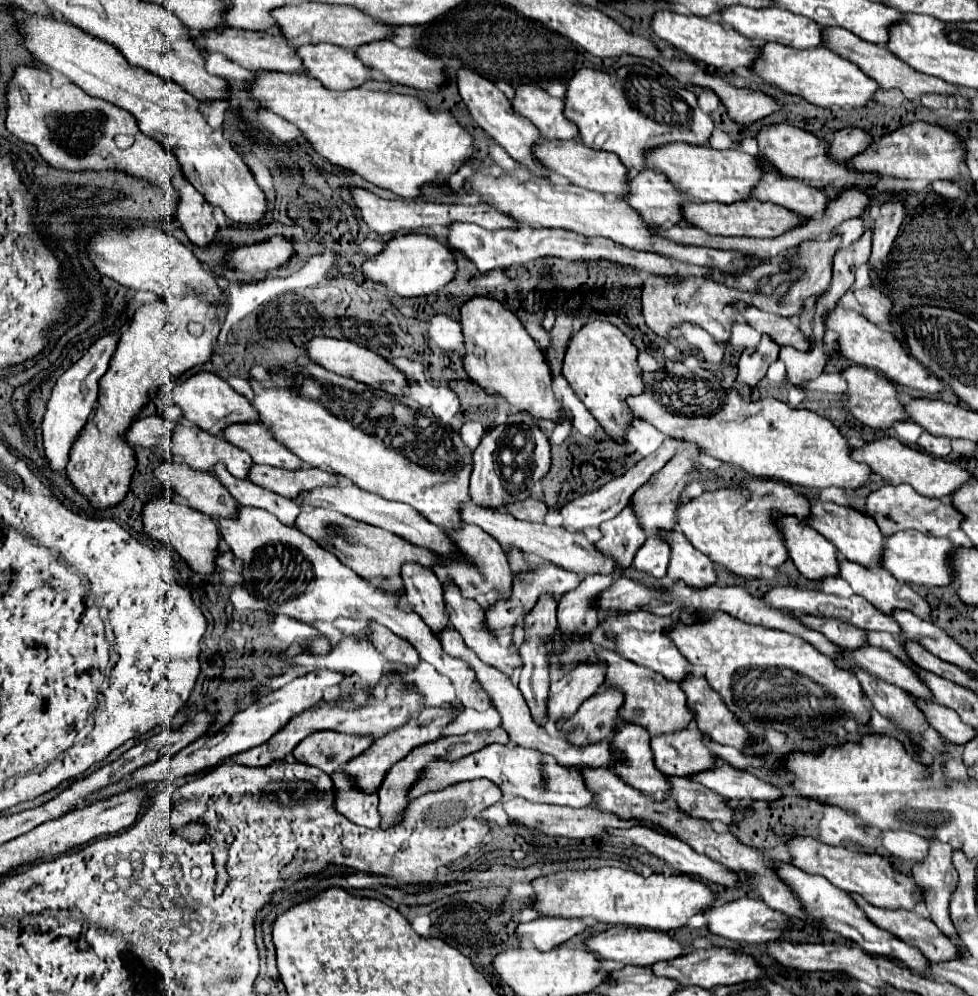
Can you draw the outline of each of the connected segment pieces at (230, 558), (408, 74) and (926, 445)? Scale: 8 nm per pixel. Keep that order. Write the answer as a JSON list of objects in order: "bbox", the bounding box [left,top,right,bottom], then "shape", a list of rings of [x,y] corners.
[{"bbox":[217,551,241,573],"shape":[[[223,551],[217,557],[217,567],[219,569],[229,569],[233,573],[241,573],[241,561],[231,553],[231,551]]]},{"bbox":[357,41,445,91],"shape":[[[393,41],[385,43],[367,43],[367,47],[357,49],[357,57],[367,65],[373,67],[375,71],[383,73],[391,83],[415,87],[415,89],[429,89],[429,91],[439,91],[439,87],[445,83],[445,73],[443,73],[443,61],[433,59],[425,55],[419,49],[401,49]]]},{"bbox":[917,431,951,457],"shape":[[[927,431],[919,437],[917,443],[925,453],[929,453],[933,457],[947,457],[951,453],[951,441],[947,437],[935,437]]]}]

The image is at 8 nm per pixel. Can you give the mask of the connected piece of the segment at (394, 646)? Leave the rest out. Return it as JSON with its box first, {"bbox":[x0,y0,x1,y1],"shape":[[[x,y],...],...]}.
{"bbox":[371,623,419,667],"shape":[[[371,623],[371,643],[375,649],[391,663],[403,663],[407,667],[417,667],[419,665],[419,655],[405,643],[403,639],[397,639],[393,631],[387,627],[381,627],[379,623]]]}

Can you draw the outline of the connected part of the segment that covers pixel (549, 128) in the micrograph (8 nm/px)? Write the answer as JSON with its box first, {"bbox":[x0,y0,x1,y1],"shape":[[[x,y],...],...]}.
{"bbox":[513,85,577,139],"shape":[[[517,85],[515,87],[513,109],[527,117],[539,131],[543,139],[577,139],[577,127],[563,115],[565,103],[557,97],[551,97],[547,91],[535,85]]]}

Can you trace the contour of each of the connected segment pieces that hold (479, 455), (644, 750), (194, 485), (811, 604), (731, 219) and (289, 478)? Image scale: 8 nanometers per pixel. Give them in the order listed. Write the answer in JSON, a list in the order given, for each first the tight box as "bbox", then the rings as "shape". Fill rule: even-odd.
[{"bbox":[471,413,551,509],"shape":[[[511,413],[505,425],[497,425],[485,433],[483,441],[473,453],[471,499],[479,507],[505,509],[509,503],[529,499],[533,483],[541,481],[551,469],[551,445],[545,433],[535,427],[533,417],[525,413]]]},{"bbox":[613,725,671,793],"shape":[[[623,725],[615,731],[613,743],[621,747],[621,767],[615,767],[621,779],[629,783],[631,787],[637,787],[645,793],[667,793],[671,791],[671,783],[667,781],[667,775],[661,773],[655,767],[653,751],[649,745],[651,737],[643,731],[643,727],[637,725]]]},{"bbox":[157,463,237,521],"shape":[[[169,463],[169,465],[159,465],[157,467],[157,477],[161,481],[167,481],[173,485],[173,489],[189,501],[189,505],[193,505],[197,511],[209,515],[211,519],[219,521],[219,519],[233,519],[237,515],[237,501],[231,497],[231,493],[221,485],[221,481],[213,475],[205,475],[203,471],[193,471],[191,467],[185,465],[177,465],[177,463]]]},{"bbox":[763,587,901,637],"shape":[[[773,587],[763,599],[771,607],[781,607],[781,609],[797,611],[797,613],[815,615],[815,617],[845,619],[847,623],[857,623],[857,627],[861,627],[865,631],[887,631],[887,633],[891,633],[895,637],[901,635],[901,627],[897,625],[897,621],[893,617],[881,615],[869,601],[861,599],[859,595],[853,595],[849,599],[843,599],[843,597],[837,597],[837,595],[827,595],[823,591],[813,591],[813,589],[803,589],[803,587]]]},{"bbox":[685,199,807,239],"shape":[[[749,199],[745,203],[687,203],[685,205],[685,219],[693,227],[699,227],[711,235],[725,235],[725,237],[761,237],[771,239],[777,235],[783,235],[785,231],[791,231],[807,221],[807,217],[799,217],[797,213],[775,205],[775,203],[763,203],[759,199]]]},{"bbox":[249,465,337,499],"shape":[[[253,465],[249,477],[253,483],[287,499],[297,499],[301,493],[321,485],[337,485],[337,475],[313,467],[305,467],[301,471],[285,471],[269,465]]]}]

